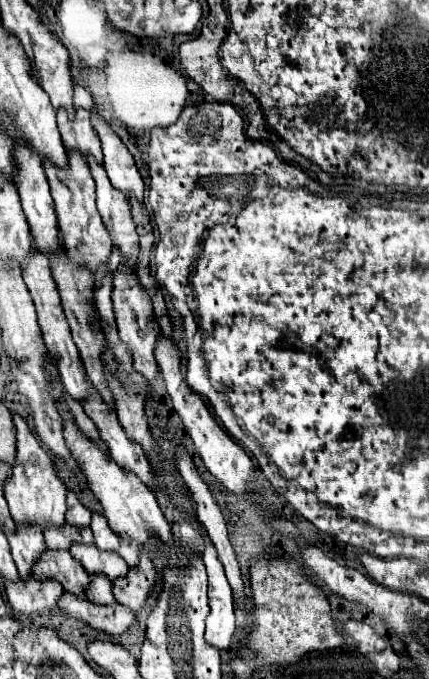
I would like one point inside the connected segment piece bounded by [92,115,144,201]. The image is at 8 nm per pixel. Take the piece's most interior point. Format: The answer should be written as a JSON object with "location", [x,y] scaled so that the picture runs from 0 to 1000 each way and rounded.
{"location":[282,249]}

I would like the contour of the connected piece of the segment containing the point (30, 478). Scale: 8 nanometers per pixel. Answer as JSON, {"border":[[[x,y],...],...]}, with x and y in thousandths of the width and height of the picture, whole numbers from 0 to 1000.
{"border":[[[33,611],[37,623],[37,649],[42,649],[42,676],[28,688],[23,711],[14,711],[14,738],[23,744],[23,758],[42,776],[51,773],[84,773],[93,779],[107,776],[145,776],[149,756],[154,756],[154,717],[131,703],[131,688],[107,664],[93,658],[84,641],[70,638],[65,626],[51,620],[47,611]]]}

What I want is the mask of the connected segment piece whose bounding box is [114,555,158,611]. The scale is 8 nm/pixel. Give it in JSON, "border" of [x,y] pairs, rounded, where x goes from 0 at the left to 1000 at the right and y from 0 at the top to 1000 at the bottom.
{"border":[[[326,817],[326,835],[303,838],[289,853],[266,856],[266,879],[289,894],[322,900],[359,870],[364,856],[368,844],[359,838],[359,829],[340,817]]]}

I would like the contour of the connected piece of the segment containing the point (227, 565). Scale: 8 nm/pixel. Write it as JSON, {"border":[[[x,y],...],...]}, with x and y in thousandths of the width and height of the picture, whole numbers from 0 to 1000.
{"border":[[[415,661],[415,691],[420,691],[420,700],[429,703],[429,708],[434,708],[438,720],[448,723],[452,738],[462,741],[462,767],[476,773],[476,779],[480,779],[480,785],[485,785],[485,791],[494,794],[494,800],[499,800],[499,806],[503,806],[503,811],[508,811],[508,823],[513,823],[513,826],[517,826],[517,832],[522,832],[522,841],[527,841],[531,859],[536,859],[541,873],[545,873],[545,888],[550,888],[555,894],[569,894],[578,879],[573,879],[573,870],[569,870],[569,859],[564,859],[564,844],[559,844],[555,823],[550,823],[545,809],[541,809],[541,803],[536,803],[536,797],[531,797],[531,782],[527,782],[527,770],[522,770],[522,764],[517,764],[517,756],[513,756],[508,744],[499,741],[494,726],[485,723],[480,711],[462,703],[462,697],[457,697],[457,691],[452,691],[452,682],[448,682],[443,670],[434,670],[424,661]]]}

